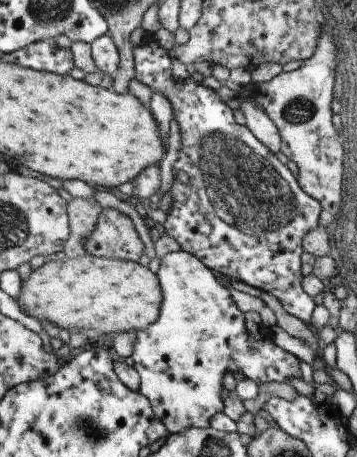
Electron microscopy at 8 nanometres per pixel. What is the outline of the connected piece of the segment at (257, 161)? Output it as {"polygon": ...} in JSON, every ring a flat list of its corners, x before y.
{"polygon":[[149,37,143,43,132,45,133,46,133,78,145,84,152,93,161,94,165,99,168,99,170,103,173,118,178,124,180,135,180,146,178,149,178,158,172,164,173,175,176,172,185,172,189,176,190,186,180,183,177,179,173,179,171,189,169,190,171,196,171,205,166,211,167,215,164,222,160,225,165,230,164,234,173,238,182,251,193,254,207,269,214,270,214,272,220,272,223,276,233,280,239,280,258,288,260,291,266,291,272,294,278,302,280,302,282,308,308,325,311,317,311,312,315,305,311,300,311,296,308,296,301,287,301,275,300,275,300,254,302,254,301,240,304,234,309,230,312,230,318,225,318,214,320,214,321,206,319,202,316,202,311,196,308,196,299,186,297,180,288,171,288,168,283,164,280,164,276,160,276,156,273,152,270,152,253,134,246,128,246,125,238,125,234,121,232,115,232,109,230,109,225,103,220,100,220,97,216,94,216,91,204,86,202,83,197,83,192,79,173,79,170,75,170,64,172,60,168,57,167,50,162,48,153,38]]}

